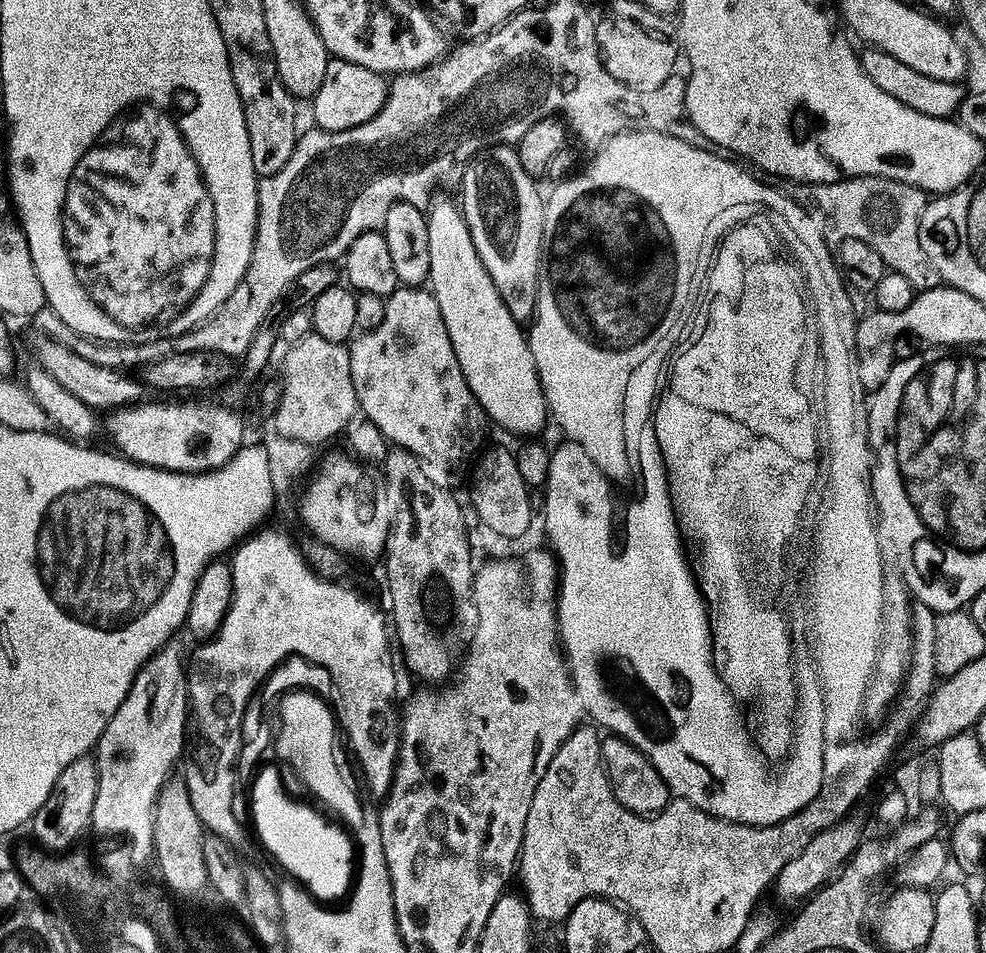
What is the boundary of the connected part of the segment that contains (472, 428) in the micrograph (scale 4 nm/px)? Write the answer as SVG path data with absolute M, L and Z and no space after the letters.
M401 287L393 296L387 297L387 302L386 319L382 326L373 332L363 333L350 348L354 390L358 394L360 412L374 422L378 430L382 430L389 445L405 448L414 454L436 487L456 490L460 479L469 475L474 461L485 447L484 439L490 429L488 415L478 398L474 398L466 382L466 374L462 374L462 366L458 366L458 354L454 354L450 330L446 330L442 310L431 291L423 287Z

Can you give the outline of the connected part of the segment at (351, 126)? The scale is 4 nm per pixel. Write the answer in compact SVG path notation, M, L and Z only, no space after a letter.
M333 59L326 70L322 90L318 90L318 94L310 104L313 114L316 115L315 127L327 132L354 130L358 126L370 122L383 110L388 101L389 91L389 81L380 73L366 70L366 66Z

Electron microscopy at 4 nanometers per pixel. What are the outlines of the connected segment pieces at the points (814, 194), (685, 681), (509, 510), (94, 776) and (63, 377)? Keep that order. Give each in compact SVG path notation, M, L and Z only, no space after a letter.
M876 176L851 177L824 185L783 181L780 189L818 222L818 230L829 247L838 248L848 239L858 239L878 252L891 271L902 274L916 289L928 292L941 287L938 270L926 258L920 241L920 219L930 203L922 189Z
M564 442L560 449L552 452L550 478L542 492L544 495L544 528L548 531L548 540L552 543L550 548L558 561L560 575L556 601L556 624L560 627L562 651L568 662L572 683L576 689L576 697L580 699L583 715L587 719L589 716L593 720L589 721L597 729L605 728L605 733L618 736L627 744L634 745L655 766L658 774L666 782L669 793L672 793L675 799L690 802L705 814L714 816L717 820L728 820L734 825L770 827L790 819L799 814L796 808L802 811L800 804L808 804L808 796L812 796L812 792L817 792L816 784L823 786L824 774L820 770L820 740L816 740L820 732L816 732L816 724L808 724L808 736L800 740L800 756L796 756L796 764L788 768L788 776L780 776L780 780L772 780L772 776L764 772L764 764L760 764L760 756L756 756L756 752L748 748L748 738L751 734L746 728L740 728L740 720L736 720L736 712L732 712L732 704L728 704L728 696L724 696L724 688L720 688L720 680L716 680L716 676L712 676L712 668L708 668L708 632L704 632L704 612L696 608L700 600L696 600L696 592L692 592L692 588L688 588L688 580L684 580L684 568L680 568L680 560L676 560L676 548L668 544L668 532L660 528L660 540L656 540L656 544L648 544L648 540L632 540L632 548L628 548L628 556L612 556L613 525L618 520L612 488L614 488L613 481L604 476L602 470L598 470L598 466L590 458L590 454L582 450L582 446Z
M491 447L479 457L478 463L471 473L472 498L470 498L470 504L476 508L478 518L481 519L485 529L488 530L489 528L494 535L501 536L504 540L520 540L532 528L533 493L528 487L526 478L522 478L522 473L518 470L515 451L509 450L509 452L507 452L504 448L490 448Z
M87 756L71 763L58 778L46 805L32 819L35 843L52 854L64 854L71 851L75 844L92 828L94 803L98 796L98 772L95 759Z
M36 334L33 337L32 352L37 360L35 363L54 378L58 385L64 387L80 402L84 402L97 413L108 414L115 409L141 403L145 399L146 388L139 379L131 380L133 378L131 375L94 366L92 362L86 362L86 358L78 358L74 350L54 342L49 336Z

